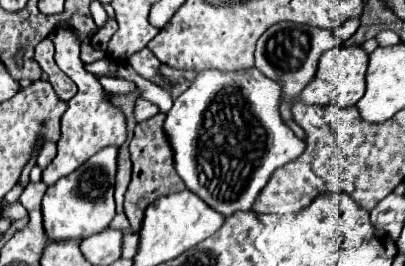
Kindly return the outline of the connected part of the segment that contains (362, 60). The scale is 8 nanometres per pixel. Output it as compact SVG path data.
M336 46L320 56L318 72L304 88L300 100L306 104L336 104L340 108L354 106L362 96L366 88L366 68L368 68L368 54L360 46Z

